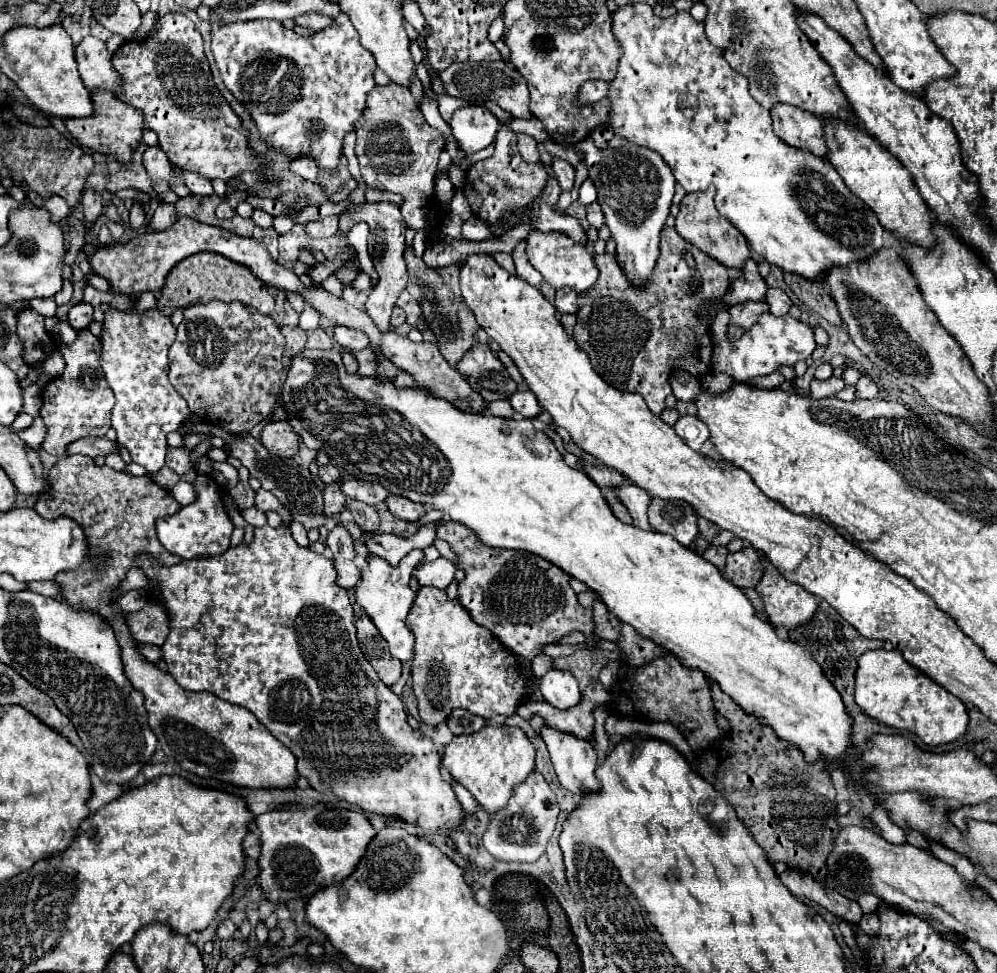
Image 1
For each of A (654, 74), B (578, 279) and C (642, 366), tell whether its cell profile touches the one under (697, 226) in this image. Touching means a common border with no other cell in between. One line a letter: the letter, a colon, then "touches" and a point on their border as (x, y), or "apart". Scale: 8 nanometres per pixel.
A: touches (723, 216)
B: apart
C: touches (699, 248)

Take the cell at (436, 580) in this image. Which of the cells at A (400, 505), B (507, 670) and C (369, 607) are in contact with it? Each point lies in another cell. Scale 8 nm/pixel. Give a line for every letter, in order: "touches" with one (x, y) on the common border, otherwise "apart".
A: apart
B: touches (432, 586)
C: touches (415, 567)

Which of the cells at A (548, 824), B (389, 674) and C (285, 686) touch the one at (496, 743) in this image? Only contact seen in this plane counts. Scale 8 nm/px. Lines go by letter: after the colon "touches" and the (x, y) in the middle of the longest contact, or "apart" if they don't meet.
A: touches (513, 793)
B: apart
C: touches (440, 764)

